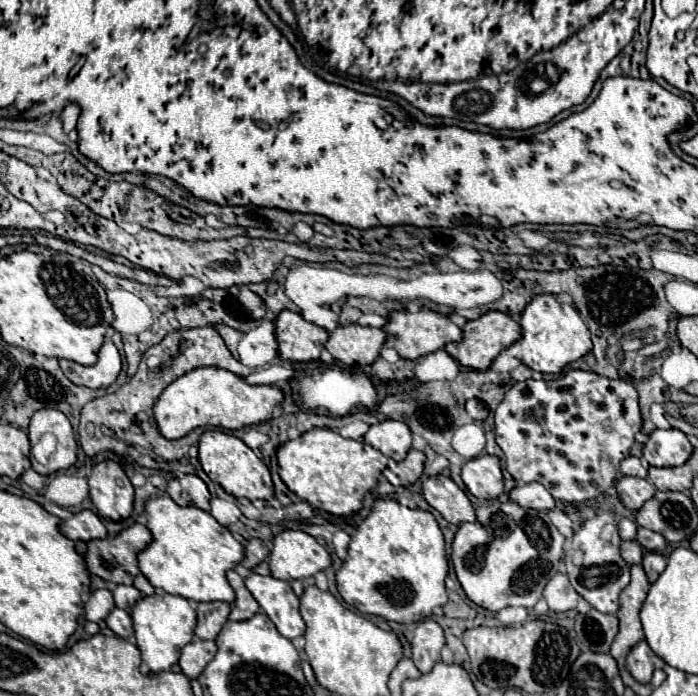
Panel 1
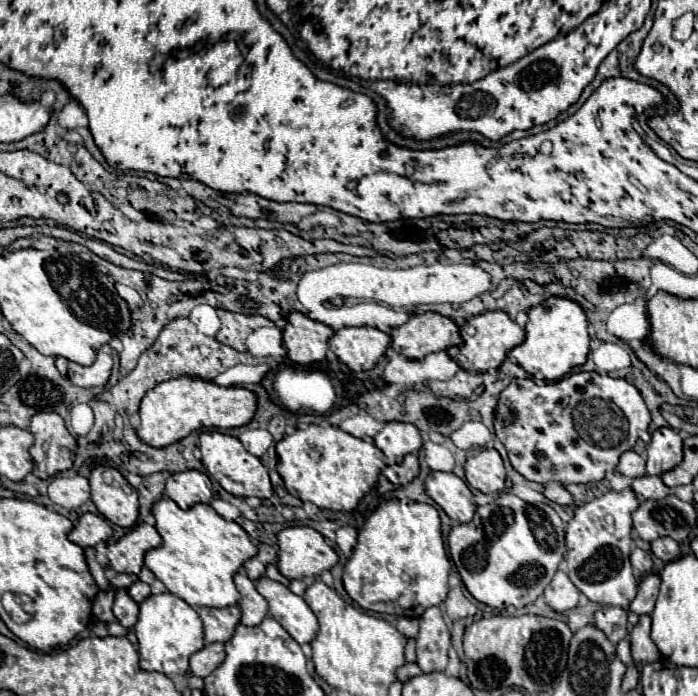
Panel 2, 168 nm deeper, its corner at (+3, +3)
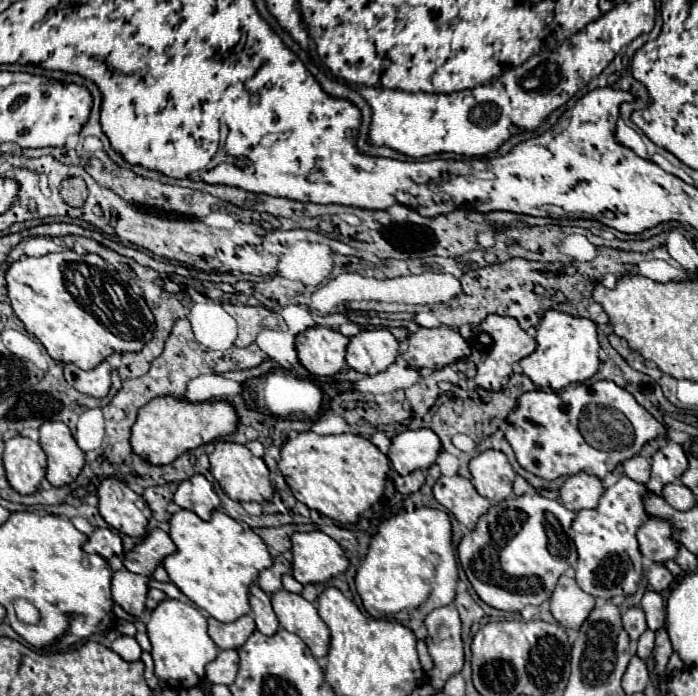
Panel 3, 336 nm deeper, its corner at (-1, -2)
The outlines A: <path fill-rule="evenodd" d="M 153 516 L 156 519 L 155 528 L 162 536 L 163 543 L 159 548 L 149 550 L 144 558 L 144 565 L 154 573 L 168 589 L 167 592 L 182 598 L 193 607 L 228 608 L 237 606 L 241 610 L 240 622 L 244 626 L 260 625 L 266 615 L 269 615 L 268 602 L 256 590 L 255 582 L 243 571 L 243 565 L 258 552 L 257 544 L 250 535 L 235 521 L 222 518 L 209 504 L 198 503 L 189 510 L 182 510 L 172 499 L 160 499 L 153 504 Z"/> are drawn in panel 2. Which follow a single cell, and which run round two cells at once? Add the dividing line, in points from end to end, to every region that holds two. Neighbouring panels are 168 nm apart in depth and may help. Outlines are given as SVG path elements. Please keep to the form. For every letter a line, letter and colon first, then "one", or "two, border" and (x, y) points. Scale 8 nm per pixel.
A: two, border (241, 570), (233, 577), (235, 588), (240, 594), (239, 604)

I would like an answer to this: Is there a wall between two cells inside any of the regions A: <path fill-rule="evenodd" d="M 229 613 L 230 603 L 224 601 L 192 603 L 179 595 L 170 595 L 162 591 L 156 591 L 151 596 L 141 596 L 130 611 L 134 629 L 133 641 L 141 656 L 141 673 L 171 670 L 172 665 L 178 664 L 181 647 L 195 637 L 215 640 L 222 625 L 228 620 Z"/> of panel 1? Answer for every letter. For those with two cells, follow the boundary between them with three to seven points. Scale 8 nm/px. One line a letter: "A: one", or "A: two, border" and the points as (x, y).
A: two, border (195, 603), (195, 626), (193, 630), (195, 636)

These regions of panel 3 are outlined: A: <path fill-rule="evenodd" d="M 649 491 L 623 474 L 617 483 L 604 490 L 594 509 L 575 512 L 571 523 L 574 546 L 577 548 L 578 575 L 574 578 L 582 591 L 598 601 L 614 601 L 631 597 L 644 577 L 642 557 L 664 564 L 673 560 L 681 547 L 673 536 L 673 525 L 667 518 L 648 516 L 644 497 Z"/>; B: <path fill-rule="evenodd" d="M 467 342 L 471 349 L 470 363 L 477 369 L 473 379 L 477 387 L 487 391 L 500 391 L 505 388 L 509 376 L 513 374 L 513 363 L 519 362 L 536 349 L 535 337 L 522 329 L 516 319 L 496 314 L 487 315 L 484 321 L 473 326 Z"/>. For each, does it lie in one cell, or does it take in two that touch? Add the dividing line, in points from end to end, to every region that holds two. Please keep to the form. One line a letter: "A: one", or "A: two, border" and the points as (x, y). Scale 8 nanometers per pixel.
A: two, border (649, 516), (635, 533), (638, 549), (643, 556)
B: one

